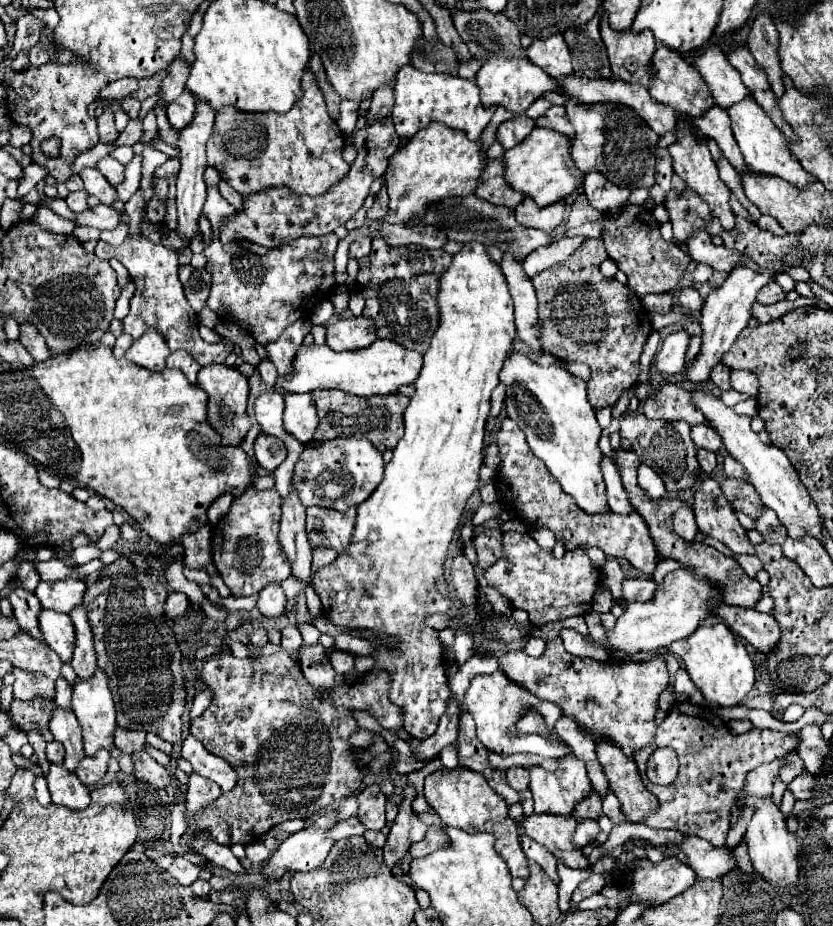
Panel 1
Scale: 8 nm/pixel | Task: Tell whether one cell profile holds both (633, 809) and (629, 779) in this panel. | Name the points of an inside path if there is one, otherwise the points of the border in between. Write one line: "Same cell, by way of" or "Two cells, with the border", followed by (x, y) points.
Same cell, by way of (631, 794)

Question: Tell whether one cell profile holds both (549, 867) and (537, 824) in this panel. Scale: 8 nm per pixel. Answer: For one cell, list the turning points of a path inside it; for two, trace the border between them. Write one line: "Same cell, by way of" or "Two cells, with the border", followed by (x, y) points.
Two cells, with the border (522, 833), (548, 849), (558, 861)

